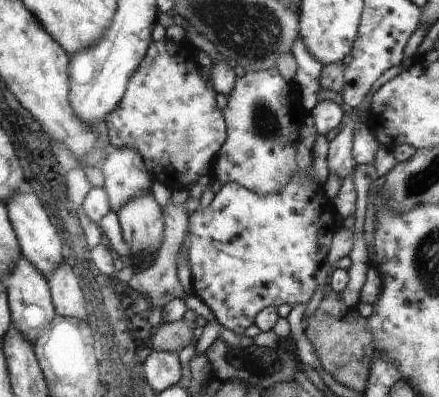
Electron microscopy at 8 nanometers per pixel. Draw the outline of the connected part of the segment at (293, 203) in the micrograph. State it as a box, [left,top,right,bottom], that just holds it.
[184,168,341,334]

